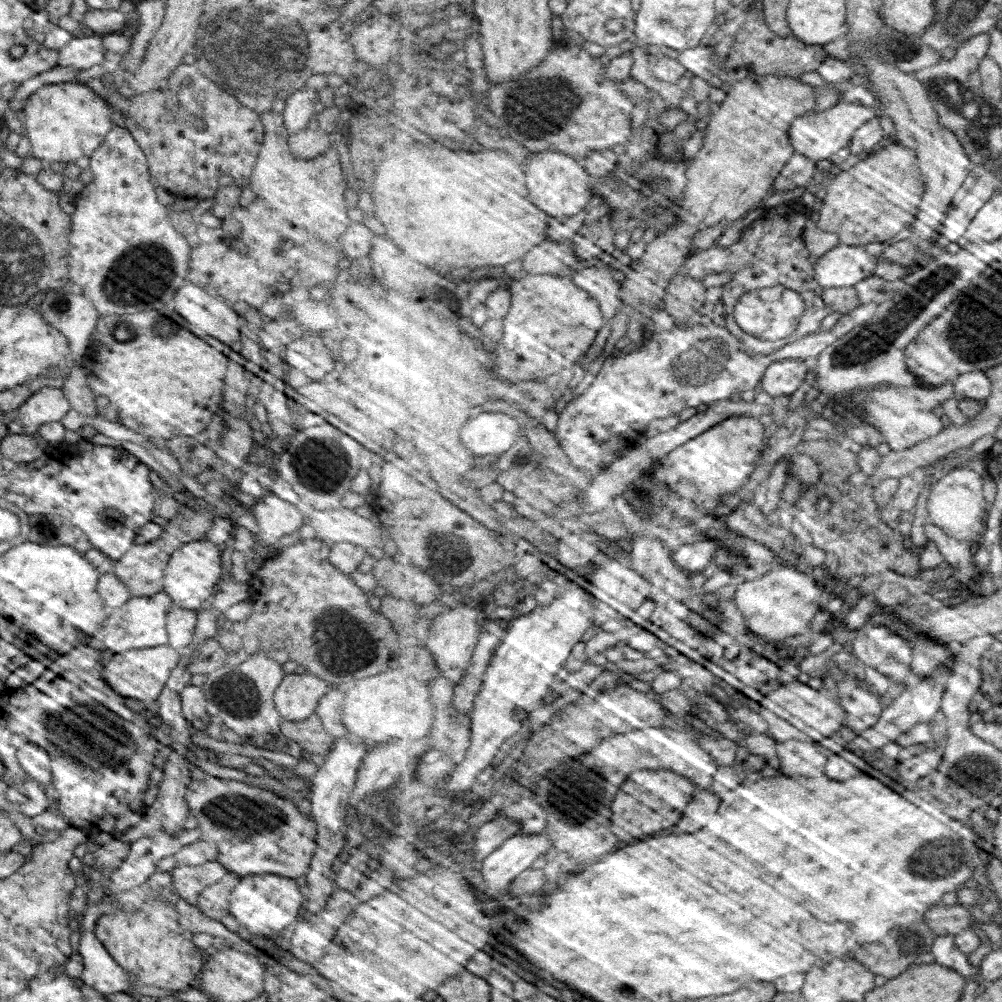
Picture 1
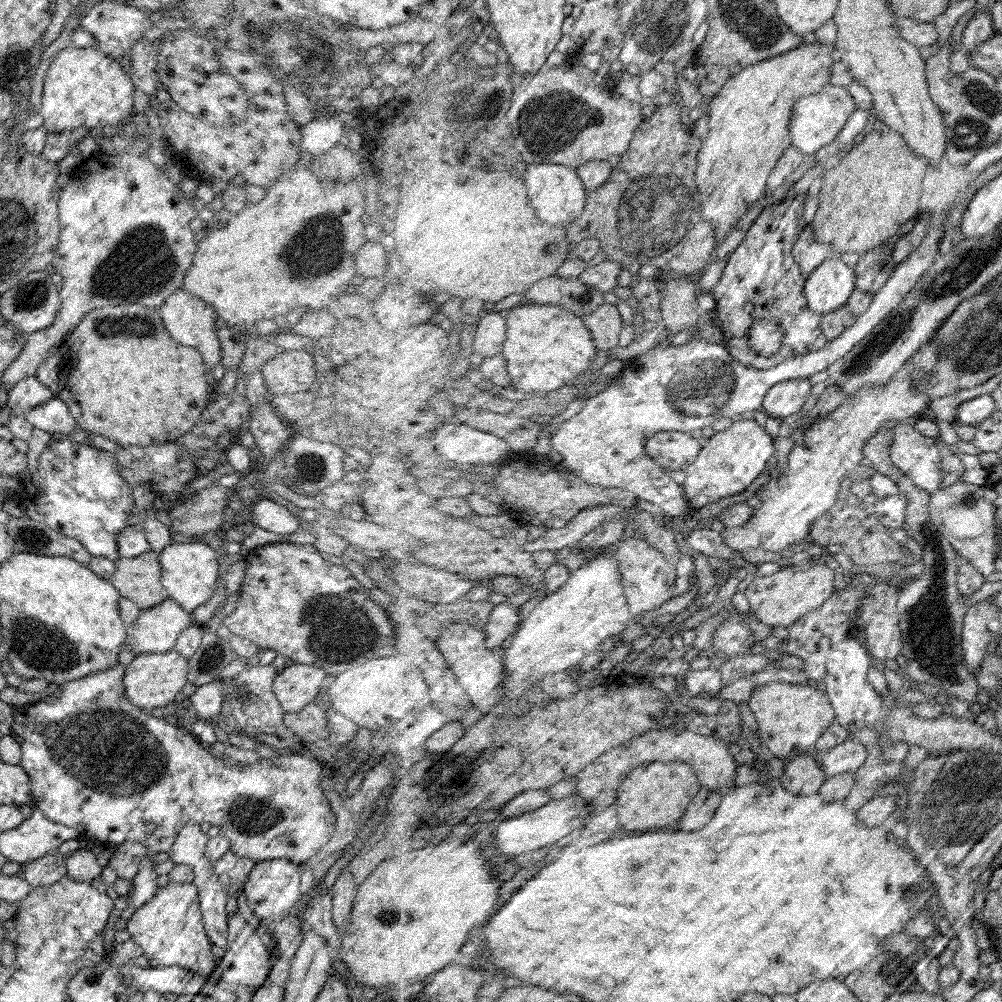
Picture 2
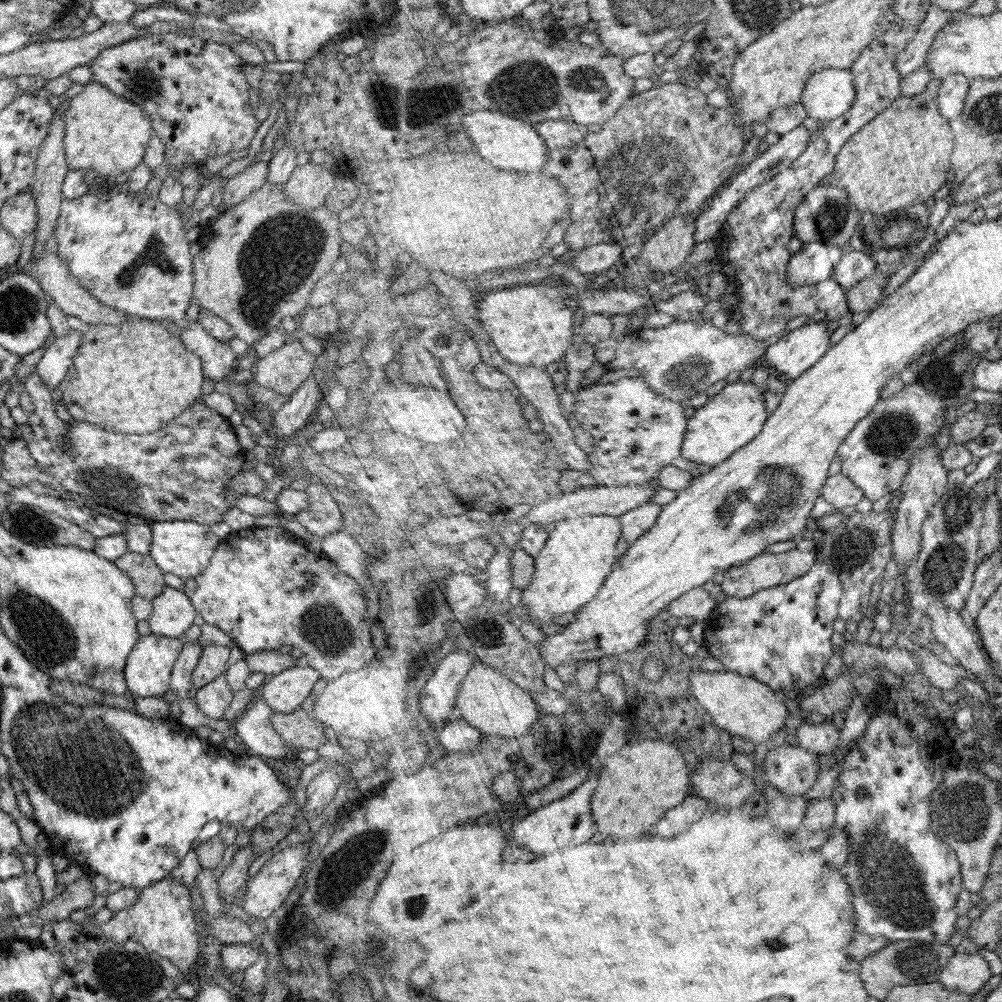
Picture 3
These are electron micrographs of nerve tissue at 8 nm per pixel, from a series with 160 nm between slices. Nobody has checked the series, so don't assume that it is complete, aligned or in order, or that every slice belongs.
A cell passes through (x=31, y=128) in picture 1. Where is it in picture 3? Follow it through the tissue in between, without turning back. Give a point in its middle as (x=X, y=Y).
(x=100, y=131)

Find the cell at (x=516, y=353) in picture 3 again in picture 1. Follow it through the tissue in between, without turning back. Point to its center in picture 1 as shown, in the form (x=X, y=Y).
(x=553, y=322)

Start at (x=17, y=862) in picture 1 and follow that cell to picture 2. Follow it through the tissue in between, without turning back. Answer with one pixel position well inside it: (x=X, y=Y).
(x=9, y=888)

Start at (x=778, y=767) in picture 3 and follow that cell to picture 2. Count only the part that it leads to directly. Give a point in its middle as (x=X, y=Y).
(x=849, y=757)

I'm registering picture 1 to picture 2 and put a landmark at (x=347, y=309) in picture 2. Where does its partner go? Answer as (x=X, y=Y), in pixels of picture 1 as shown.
(x=353, y=293)

